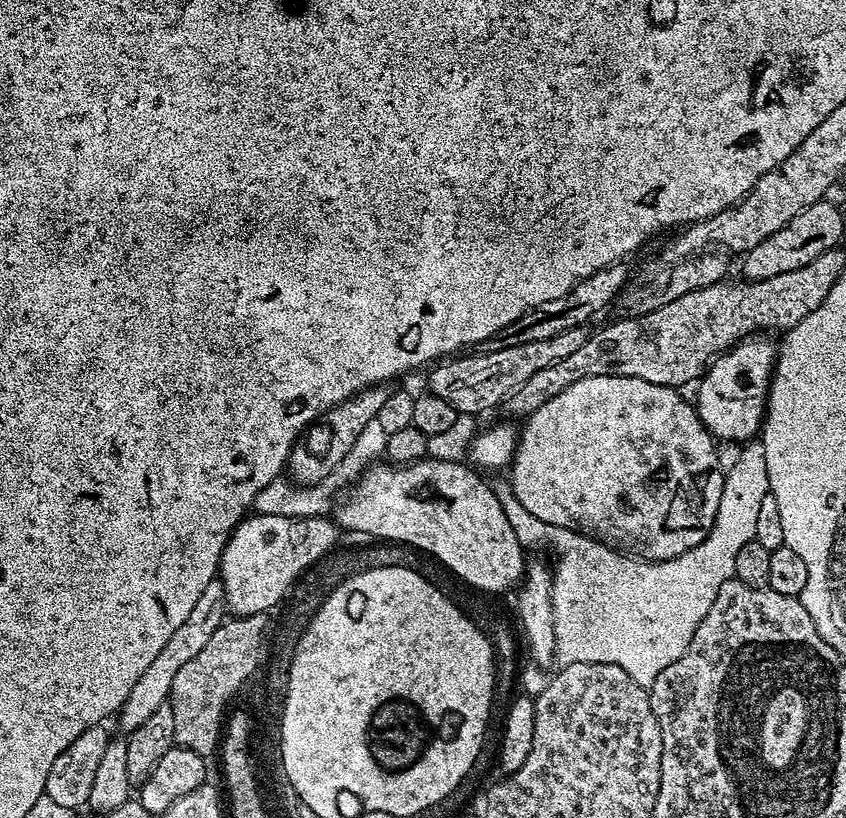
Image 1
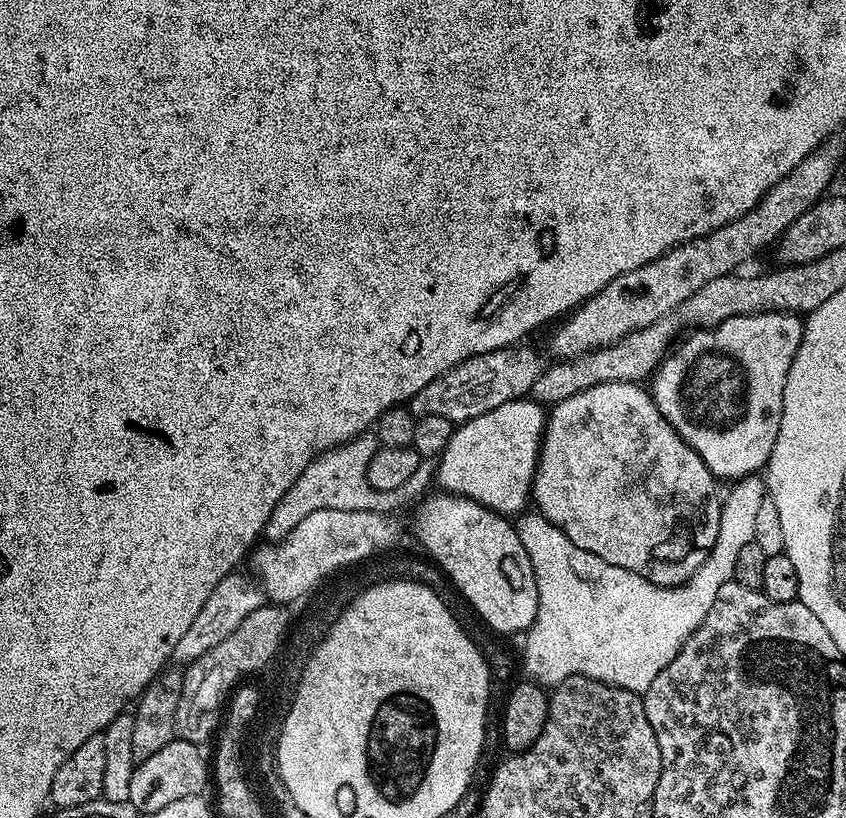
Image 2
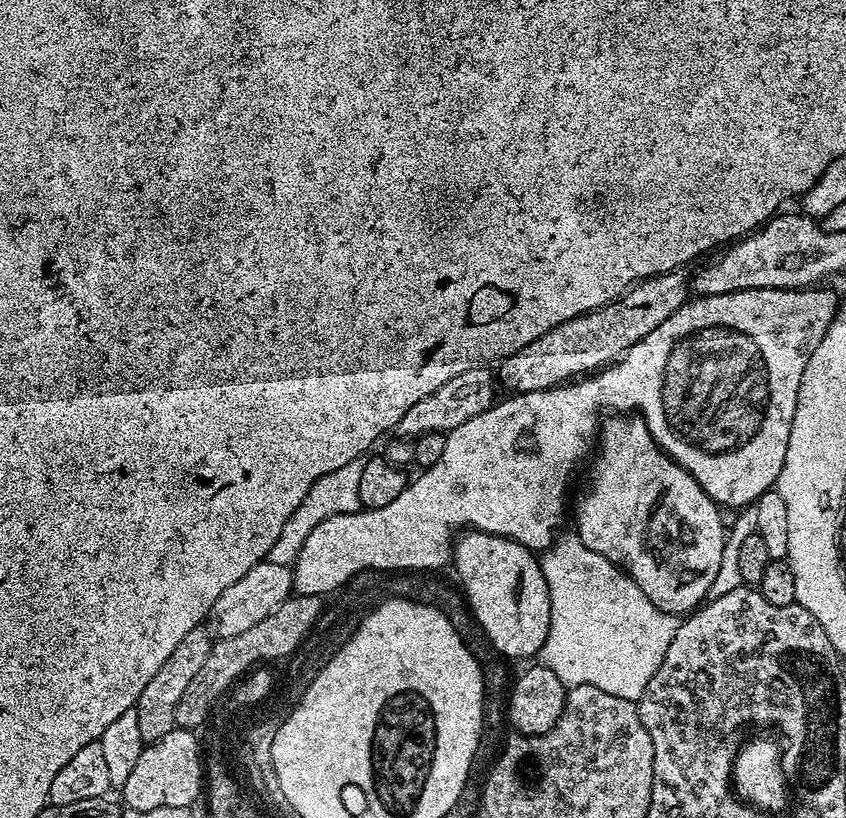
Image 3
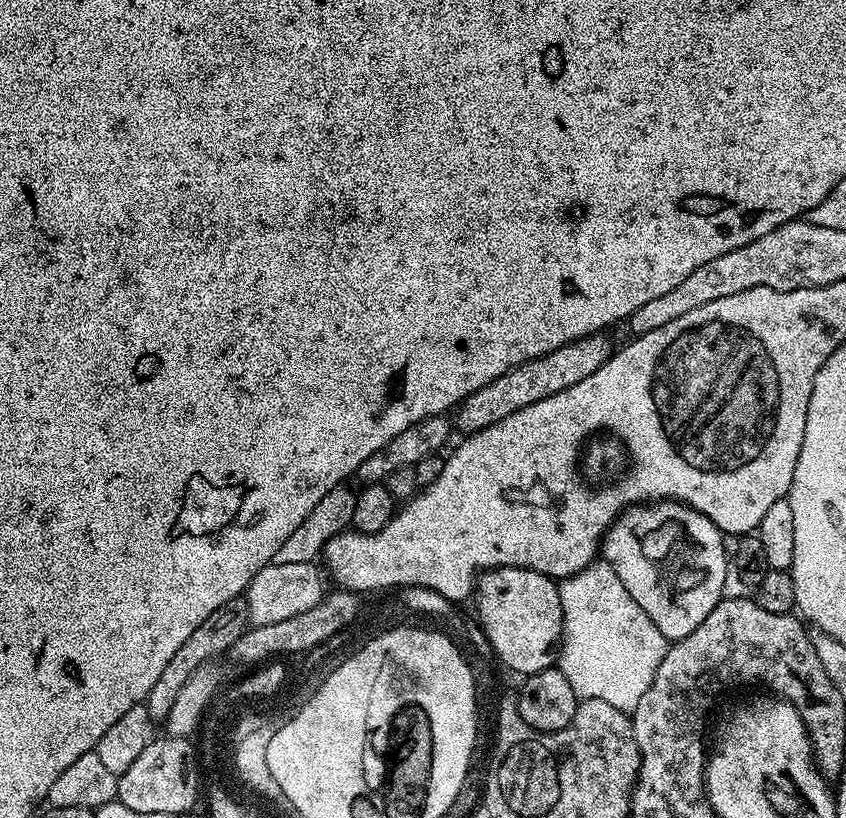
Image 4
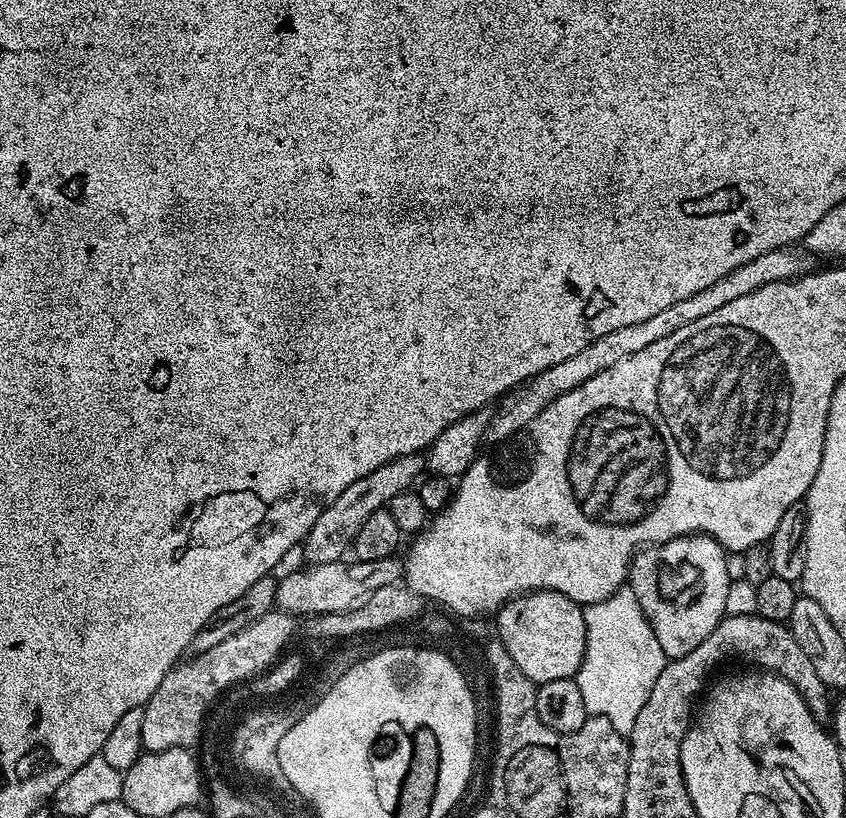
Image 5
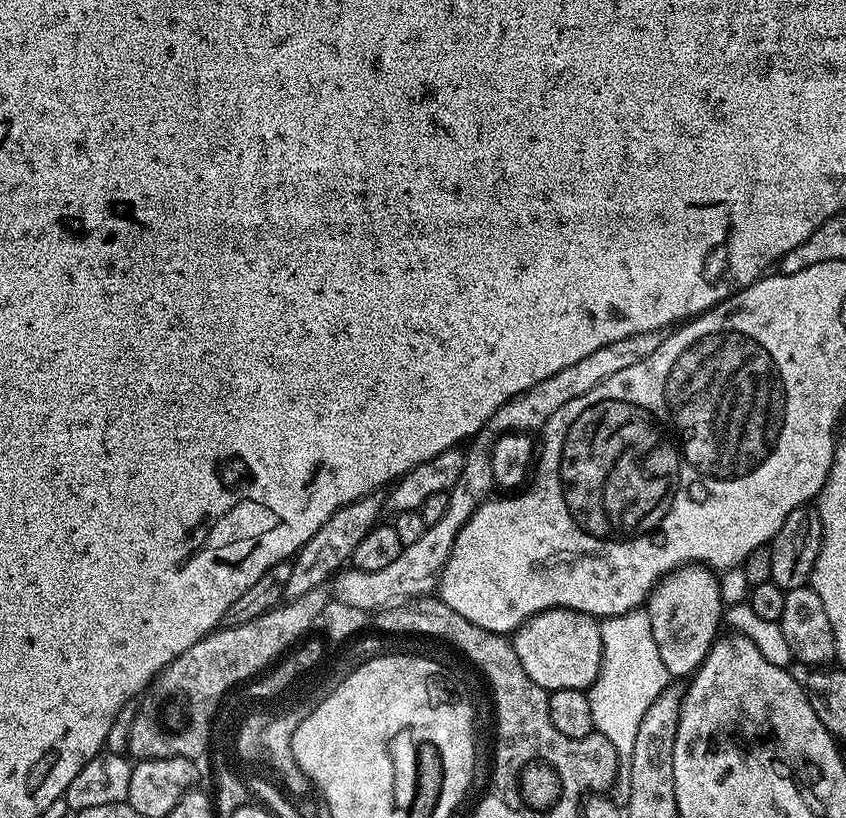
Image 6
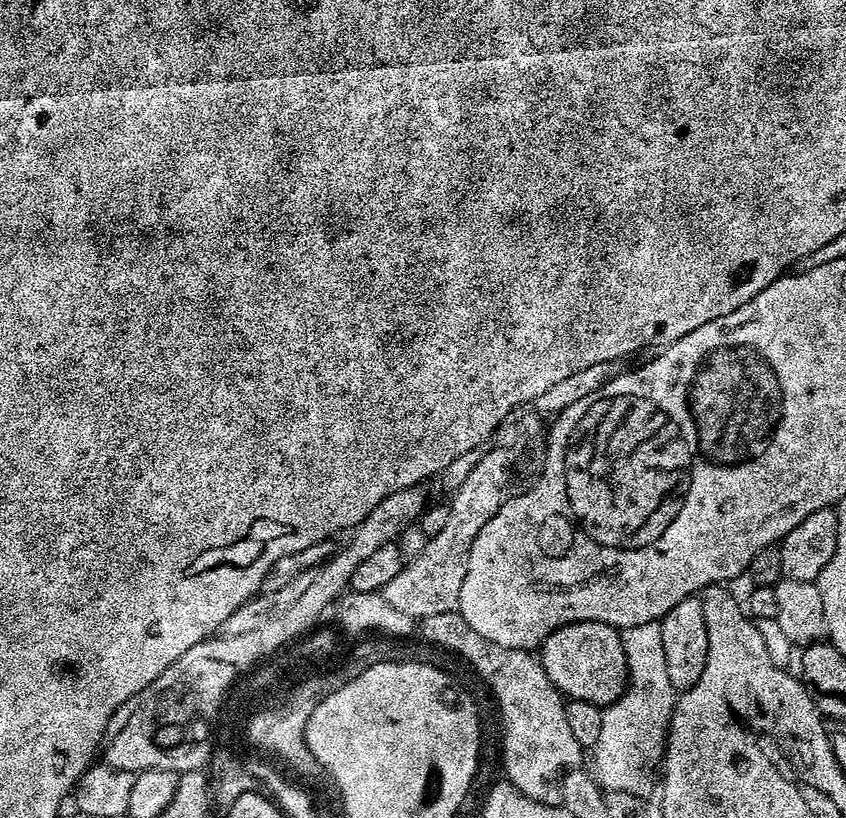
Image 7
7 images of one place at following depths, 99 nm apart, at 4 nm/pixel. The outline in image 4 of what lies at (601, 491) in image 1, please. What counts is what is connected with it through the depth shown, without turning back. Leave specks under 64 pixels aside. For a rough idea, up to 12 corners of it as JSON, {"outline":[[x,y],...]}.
{"outline":[[625,508],[602,556],[668,641],[725,599],[710,516]]}

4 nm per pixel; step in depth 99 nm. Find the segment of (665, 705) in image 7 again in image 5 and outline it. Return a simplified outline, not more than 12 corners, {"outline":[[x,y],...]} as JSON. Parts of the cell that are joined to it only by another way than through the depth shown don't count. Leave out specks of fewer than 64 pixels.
{"outline":[[631,587],[584,608],[582,702],[631,733],[666,657]]}

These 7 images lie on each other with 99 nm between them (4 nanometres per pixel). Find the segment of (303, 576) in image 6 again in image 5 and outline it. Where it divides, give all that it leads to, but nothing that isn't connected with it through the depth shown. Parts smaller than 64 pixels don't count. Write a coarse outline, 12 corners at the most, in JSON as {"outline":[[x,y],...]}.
{"outline":[[423,455],[363,475],[302,541],[309,565],[345,557],[362,523],[423,475]]}

